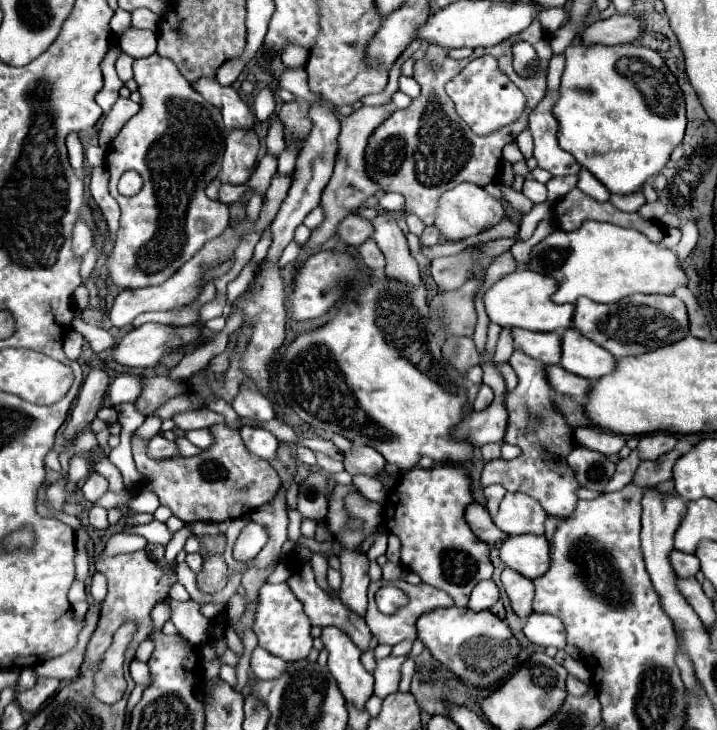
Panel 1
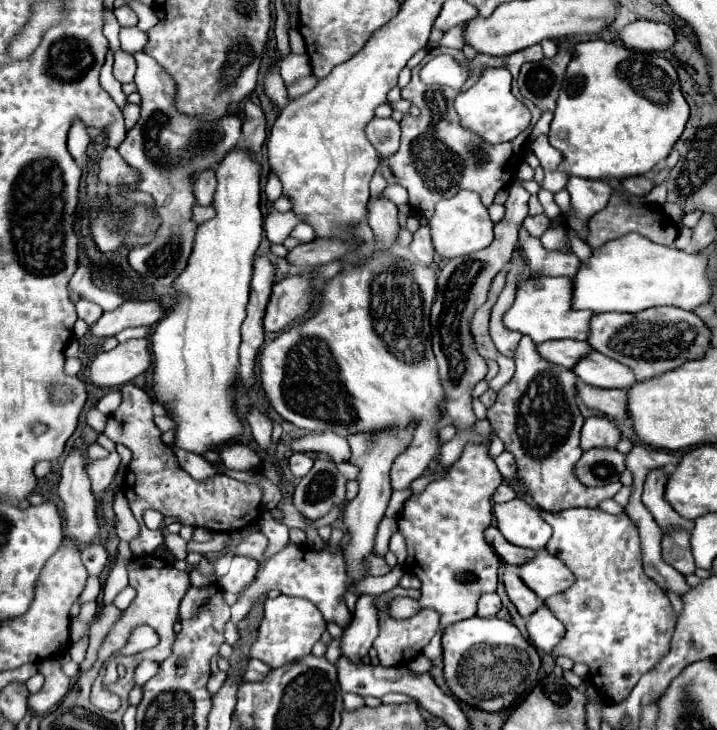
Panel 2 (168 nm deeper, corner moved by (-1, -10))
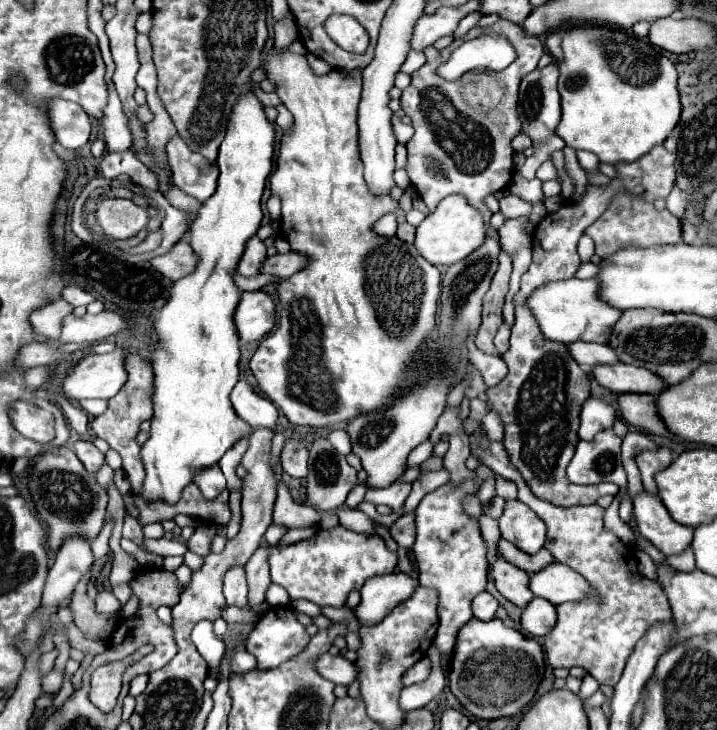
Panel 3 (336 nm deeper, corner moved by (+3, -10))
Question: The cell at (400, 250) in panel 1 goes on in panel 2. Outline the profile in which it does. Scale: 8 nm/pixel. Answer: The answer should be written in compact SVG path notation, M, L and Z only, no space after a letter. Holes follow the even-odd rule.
M375 196L371 200L367 222L377 236L373 250L385 250L385 248L395 246L395 238L397 238L397 230L399 230L397 212L399 212L397 206L383 196Z

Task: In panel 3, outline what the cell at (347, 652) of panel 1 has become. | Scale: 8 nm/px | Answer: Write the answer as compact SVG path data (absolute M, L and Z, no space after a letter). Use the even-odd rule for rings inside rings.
M403 572L367 580L361 588L361 604L353 610L359 624L373 626L381 622L391 612L391 608L407 600L417 586L419 582Z

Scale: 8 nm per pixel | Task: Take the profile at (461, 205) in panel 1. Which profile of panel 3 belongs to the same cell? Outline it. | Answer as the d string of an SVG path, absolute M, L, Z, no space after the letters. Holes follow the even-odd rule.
M453 194L447 196L445 200L441 200L441 204L437 206L435 212L431 212L419 226L417 226L417 238L415 238L415 246L419 250L419 254L435 264L435 266L451 266L457 260L469 256L473 250L477 250L487 238L487 226L483 222L481 212L477 212L477 208L473 208L465 196Z

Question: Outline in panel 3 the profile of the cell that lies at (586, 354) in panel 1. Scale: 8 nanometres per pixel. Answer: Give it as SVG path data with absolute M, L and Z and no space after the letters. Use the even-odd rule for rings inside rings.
M599 364L591 368L593 378L611 392L647 392L657 394L665 388L665 382L655 376L653 372L647 372L645 368L631 366L631 364Z

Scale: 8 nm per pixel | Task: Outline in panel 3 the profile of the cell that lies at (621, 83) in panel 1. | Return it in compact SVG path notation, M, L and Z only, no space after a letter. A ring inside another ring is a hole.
M567 28L551 32L545 40L549 54L555 58L561 76L559 76L559 94L563 116L557 126L557 136L565 140L565 144L573 150L593 152L599 162L617 164L617 162L633 162L651 152L657 144L663 144L665 138L673 132L681 116L679 92L677 92L677 70L673 62L663 56L657 46L633 36L623 34L613 28Z

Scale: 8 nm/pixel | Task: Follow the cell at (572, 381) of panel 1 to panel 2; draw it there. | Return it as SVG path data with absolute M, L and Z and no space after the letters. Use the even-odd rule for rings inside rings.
M577 382L577 398L585 402L589 408L599 410L607 418L613 420L629 420L627 412L627 392L625 390L603 390L583 382Z

